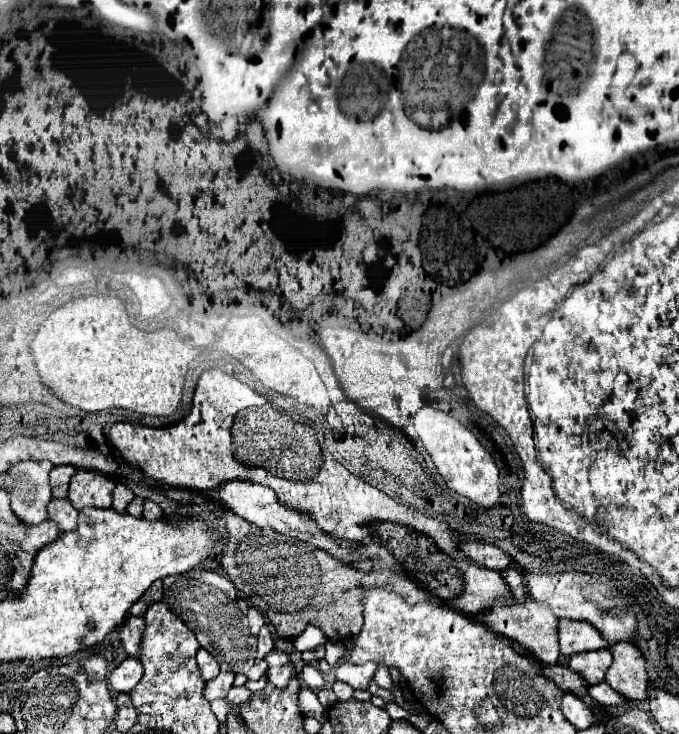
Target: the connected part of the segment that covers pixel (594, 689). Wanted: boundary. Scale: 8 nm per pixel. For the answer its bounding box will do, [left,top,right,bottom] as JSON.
[587,681,625,705]

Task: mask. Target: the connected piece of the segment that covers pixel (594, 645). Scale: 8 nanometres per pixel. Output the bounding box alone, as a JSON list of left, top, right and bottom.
[557,619,609,655]

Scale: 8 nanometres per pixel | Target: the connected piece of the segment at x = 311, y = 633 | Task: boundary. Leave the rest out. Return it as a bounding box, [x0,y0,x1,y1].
[293,625,328,652]

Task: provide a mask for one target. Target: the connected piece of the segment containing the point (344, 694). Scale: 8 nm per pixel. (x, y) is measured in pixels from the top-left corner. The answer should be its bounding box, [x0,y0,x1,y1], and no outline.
[333,681,353,701]

